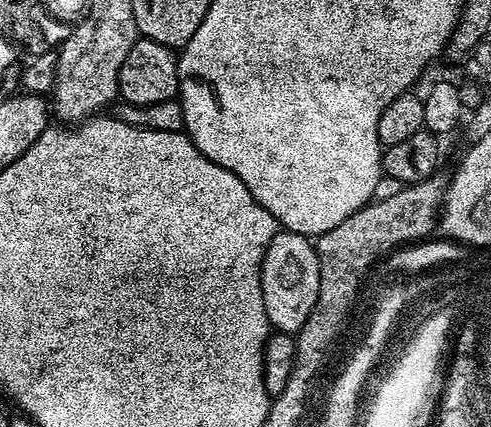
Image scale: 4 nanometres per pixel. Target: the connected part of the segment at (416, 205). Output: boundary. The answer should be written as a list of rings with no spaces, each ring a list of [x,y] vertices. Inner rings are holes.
[[[443,173],[431,175],[420,183],[400,186],[396,195],[376,198],[357,213],[345,217],[345,221],[341,221],[337,229],[329,229],[318,236],[320,293],[308,319],[297,332],[296,364],[310,365],[323,355],[323,347],[327,346],[328,340],[336,334],[336,328],[340,327],[340,319],[343,319],[343,314],[347,311],[360,273],[372,270],[376,266],[375,262],[386,251],[391,251],[402,243],[411,245],[416,241],[426,240],[434,227],[436,230],[448,186],[448,176],[443,176]]]

